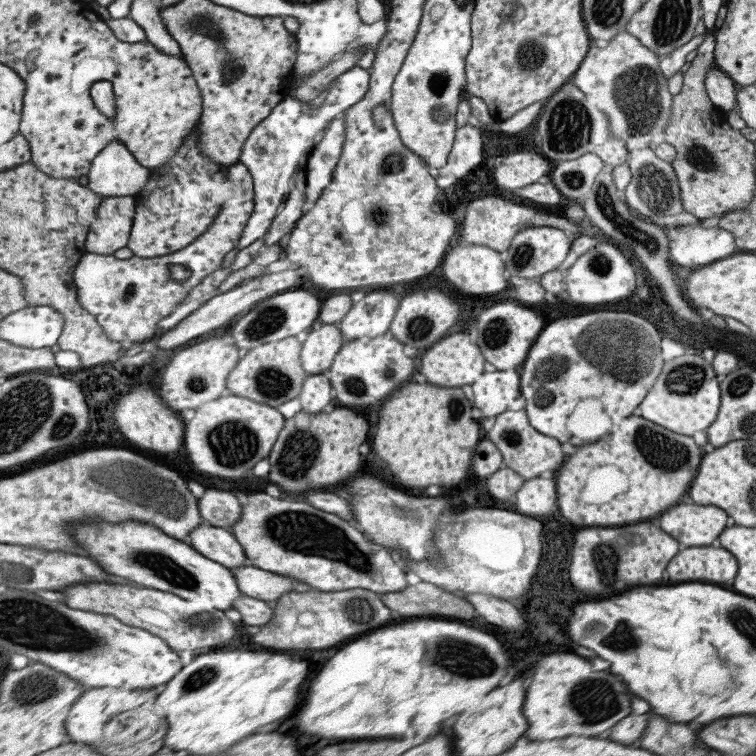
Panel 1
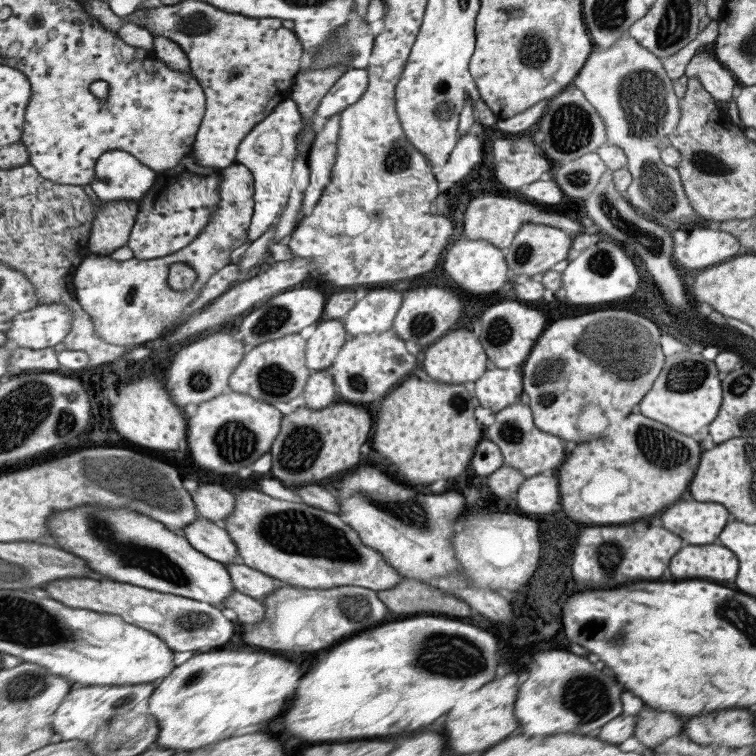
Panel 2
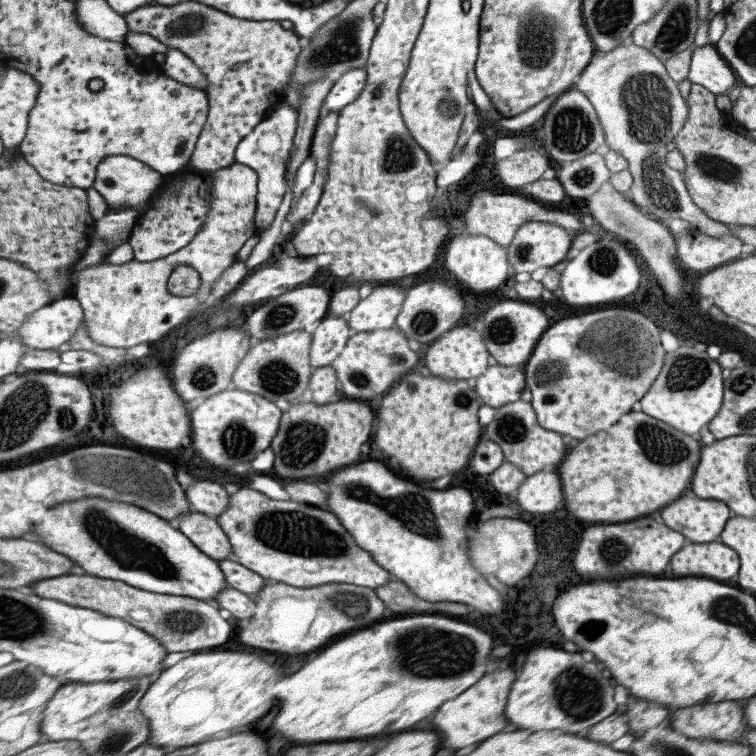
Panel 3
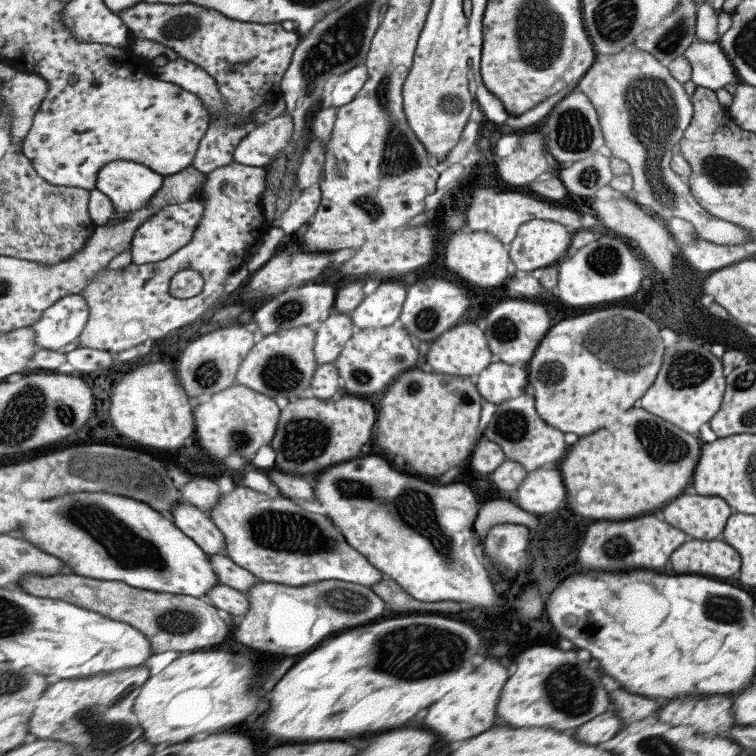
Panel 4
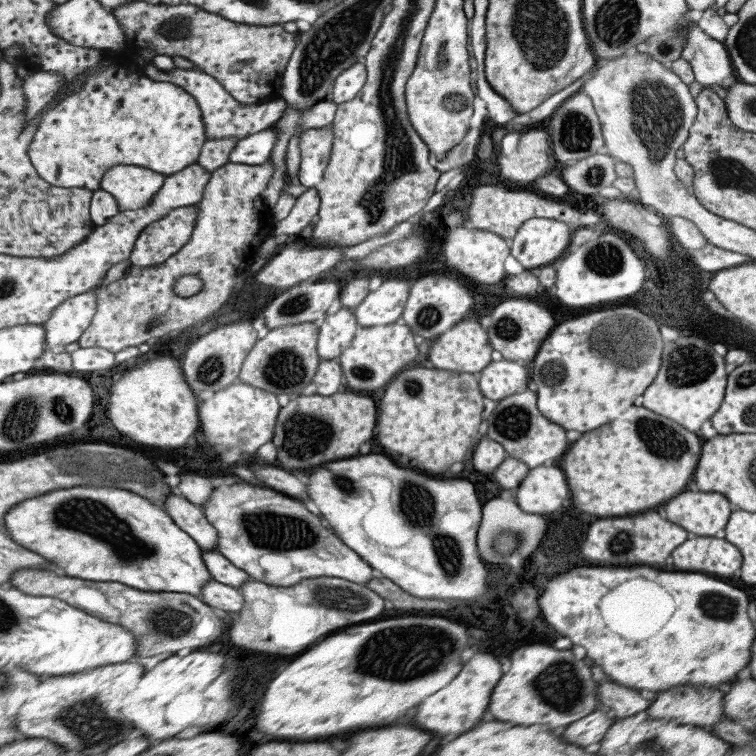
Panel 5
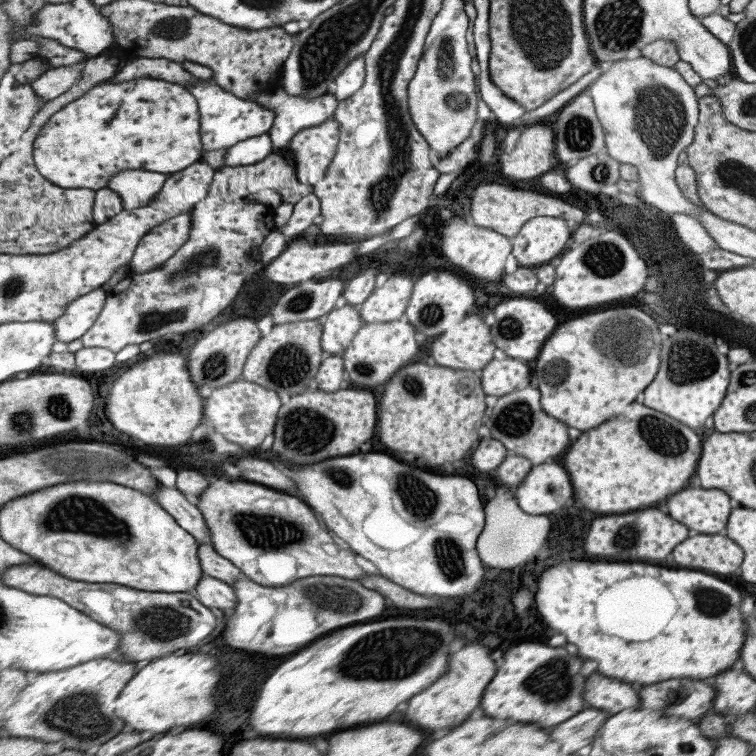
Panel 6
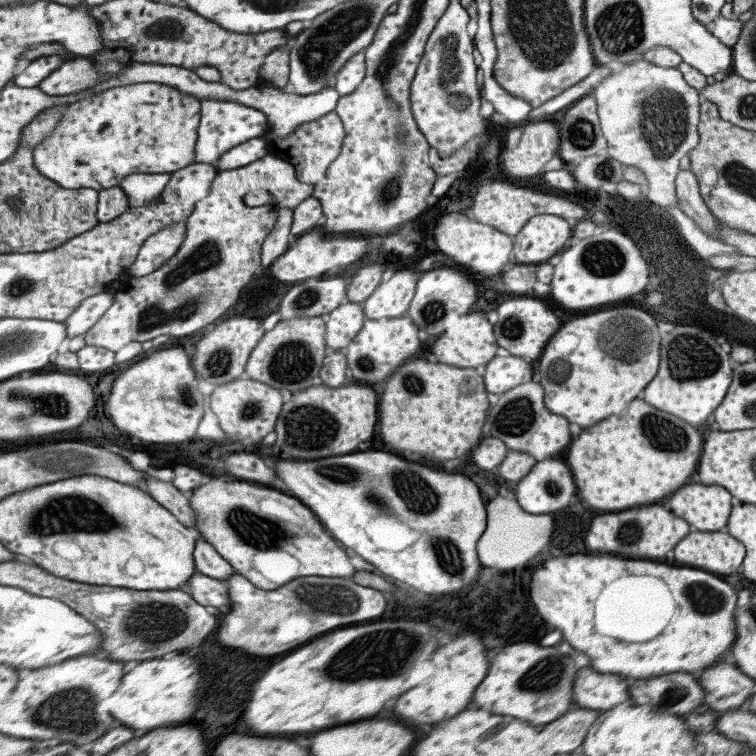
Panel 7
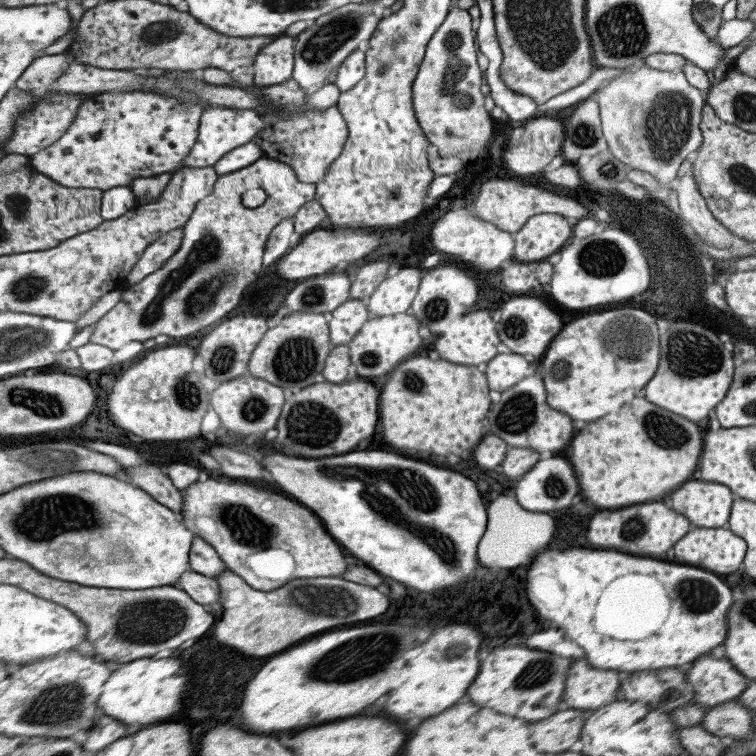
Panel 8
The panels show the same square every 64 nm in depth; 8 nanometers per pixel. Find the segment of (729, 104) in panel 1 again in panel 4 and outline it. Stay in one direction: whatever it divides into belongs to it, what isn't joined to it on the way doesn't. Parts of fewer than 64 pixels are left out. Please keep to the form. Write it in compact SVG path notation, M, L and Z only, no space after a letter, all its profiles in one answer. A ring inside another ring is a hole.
M694 37L682 55L690 64L690 81L696 86L715 92L737 82L733 67L717 42L700 41Z

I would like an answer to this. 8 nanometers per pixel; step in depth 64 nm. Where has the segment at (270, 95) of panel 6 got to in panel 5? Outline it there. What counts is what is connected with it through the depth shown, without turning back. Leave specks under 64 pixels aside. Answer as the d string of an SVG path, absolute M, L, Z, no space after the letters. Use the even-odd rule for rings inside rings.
M330 96L324 100L319 100L315 106L307 108L305 112L292 109L287 105L287 110L281 120L277 120L274 126L279 130L279 140L275 144L275 150L269 158L275 166L275 172L267 184L265 192L261 194L267 204L273 208L279 202L279 197L285 189L283 174L286 170L285 151L288 139L297 128L303 131L309 129L329 129L334 125L338 103L334 102Z

